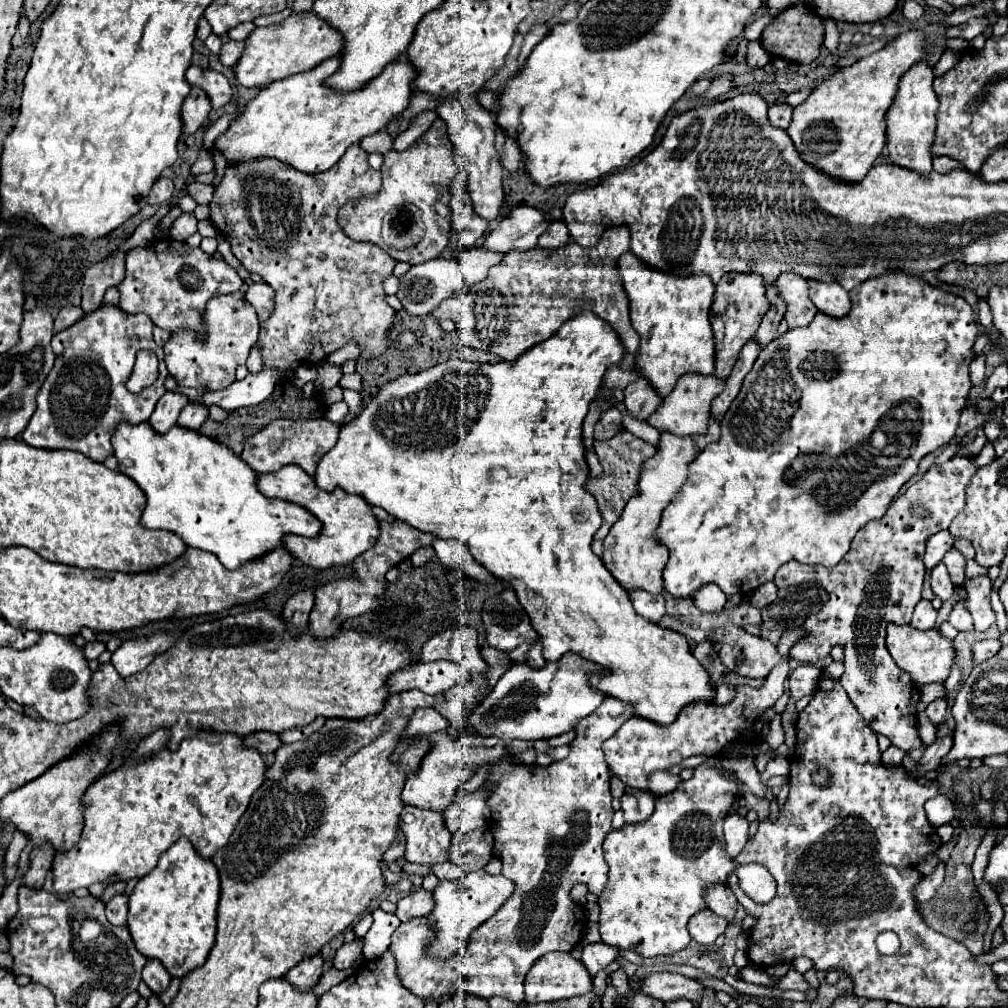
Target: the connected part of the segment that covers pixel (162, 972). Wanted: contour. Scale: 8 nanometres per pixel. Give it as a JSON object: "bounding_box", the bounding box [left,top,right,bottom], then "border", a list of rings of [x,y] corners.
{"bounding_box":[142,960,170,994],"border":[[[148,960],[142,970],[142,980],[154,994],[162,994],[170,986],[170,974],[158,960]]]}

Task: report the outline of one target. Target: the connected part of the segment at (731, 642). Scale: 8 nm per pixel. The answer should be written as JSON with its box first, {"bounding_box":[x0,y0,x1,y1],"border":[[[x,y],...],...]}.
{"bounding_box":[706,624,782,678],"border":[[[736,624],[714,628],[714,634],[706,640],[712,644],[720,662],[740,676],[766,678],[770,670],[782,662],[782,656],[772,642],[752,636]]]}

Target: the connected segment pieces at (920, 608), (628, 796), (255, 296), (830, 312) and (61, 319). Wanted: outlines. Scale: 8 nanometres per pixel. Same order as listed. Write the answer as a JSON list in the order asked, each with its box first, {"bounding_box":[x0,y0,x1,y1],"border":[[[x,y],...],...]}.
[{"bounding_box":[910,600,936,630],"border":[[[920,600],[920,602],[918,602],[910,624],[912,624],[916,630],[930,630],[930,628],[936,626],[936,610],[932,608],[932,604],[930,604],[928,600]]]},{"bounding_box":[622,788,654,824],"border":[[[626,788],[622,796],[622,812],[626,824],[646,822],[646,818],[650,818],[650,814],[654,812],[654,796],[650,792]]]},{"bounding_box":[246,284,274,320],"border":[[[252,284],[246,292],[246,300],[256,308],[256,314],[260,320],[268,318],[274,310],[274,292],[268,284]]]},{"bounding_box":[808,282,850,318],"border":[[[812,282],[808,288],[810,288],[810,300],[818,308],[818,312],[830,318],[842,318],[850,312],[850,296],[838,282],[832,284]]]},{"bounding_box":[54,306,84,332],"border":[[[66,306],[58,312],[56,320],[54,320],[54,332],[62,332],[66,328],[70,328],[72,324],[76,324],[80,318],[84,316],[82,308],[76,308],[76,306]]]}]

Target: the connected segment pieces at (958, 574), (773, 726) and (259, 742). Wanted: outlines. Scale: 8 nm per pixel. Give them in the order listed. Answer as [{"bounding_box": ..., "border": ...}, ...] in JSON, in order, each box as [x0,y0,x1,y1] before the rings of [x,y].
[{"bounding_box":[944,548,966,586],"border":[[[956,548],[948,550],[946,556],[944,556],[944,564],[948,566],[948,572],[950,572],[950,578],[956,586],[962,586],[966,574],[964,574],[964,566],[966,566],[966,558],[962,556],[962,552],[958,552]]]},{"bounding_box":[766,714,784,750],"border":[[[774,714],[774,718],[770,720],[770,734],[766,736],[766,742],[770,744],[772,750],[776,750],[776,748],[784,742],[784,728],[776,722],[778,716],[780,716],[780,714]]]},{"bounding_box":[244,732,280,754],"border":[[[254,732],[254,734],[248,734],[244,736],[244,744],[246,748],[256,748],[260,750],[260,754],[272,754],[280,748],[280,740],[278,740],[278,734],[272,734],[272,732]]]}]

